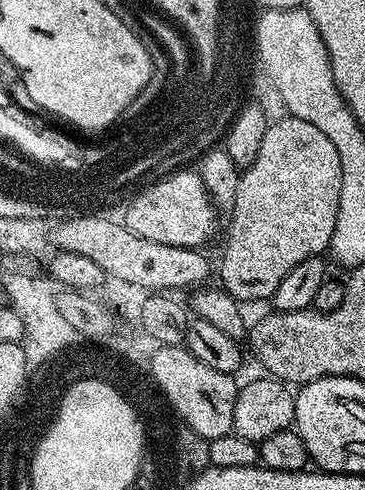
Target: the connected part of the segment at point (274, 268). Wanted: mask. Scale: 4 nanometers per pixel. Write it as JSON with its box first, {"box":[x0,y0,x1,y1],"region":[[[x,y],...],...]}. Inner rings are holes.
{"box":[217,117,341,304],"region":[[[293,117],[274,119],[265,136],[261,136],[261,148],[257,148],[253,164],[242,167],[239,176],[237,196],[229,211],[231,223],[227,226],[223,259],[217,262],[217,278],[219,274],[222,289],[240,304],[270,299],[277,290],[277,284],[281,284],[281,280],[285,280],[301,260],[322,255],[330,247],[340,204],[341,156],[337,156],[337,148],[333,148],[329,136],[325,136],[321,128],[309,124],[309,120]]]}

